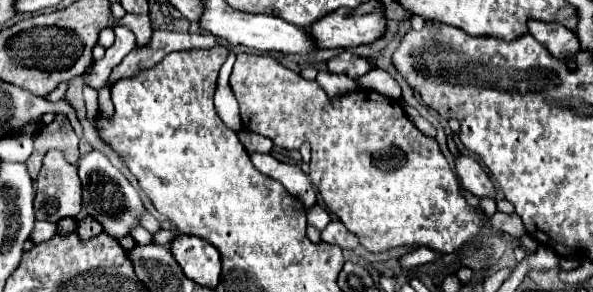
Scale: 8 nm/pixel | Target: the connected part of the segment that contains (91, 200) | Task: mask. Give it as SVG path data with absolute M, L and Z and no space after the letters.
M93 149L91 153L81 155L77 161L77 169L79 169L79 179L83 183L83 205L87 207L89 215L105 227L109 235L123 237L129 233L131 227L139 225L139 219L145 213L139 193L131 187L125 175L111 165L111 161L101 151Z

